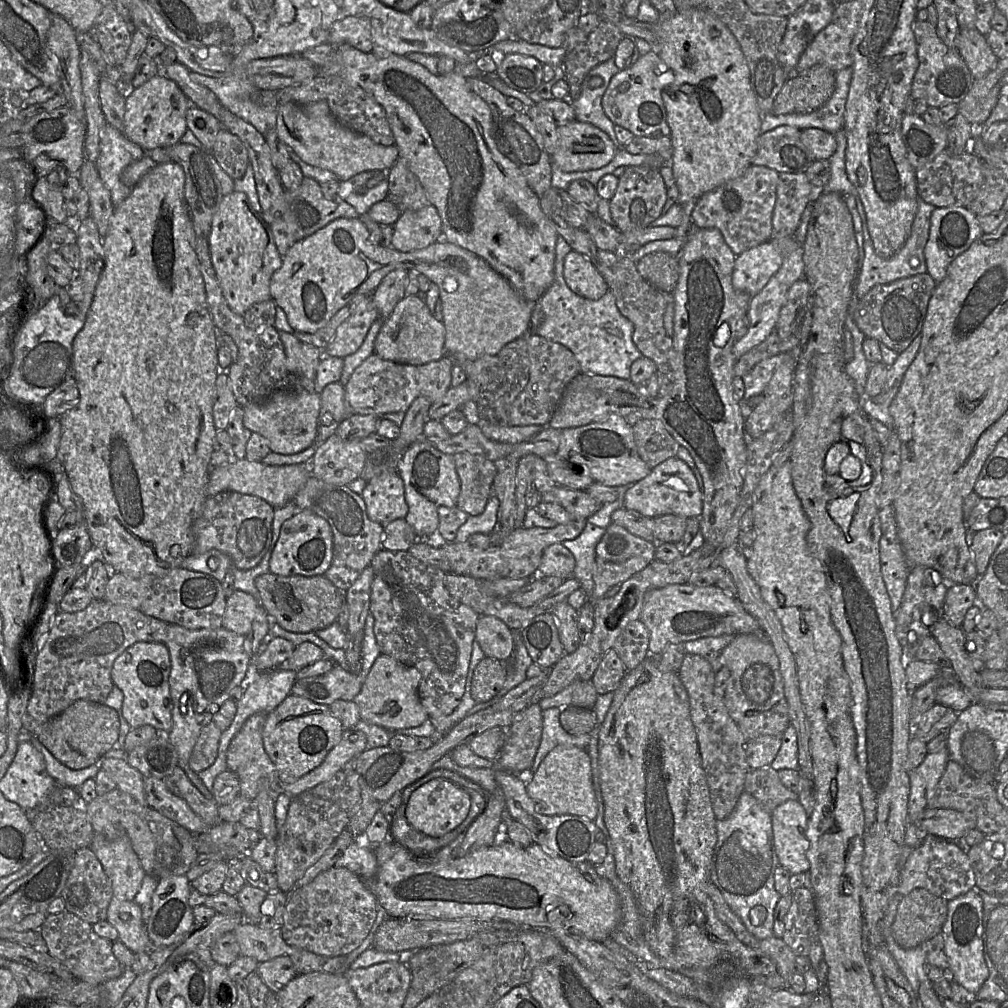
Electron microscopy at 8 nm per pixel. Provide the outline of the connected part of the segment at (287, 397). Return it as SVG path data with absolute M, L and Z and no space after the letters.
M281 389L260 403L242 407L243 424L251 432L262 435L272 452L296 454L309 448L320 428L321 395L305 389Z

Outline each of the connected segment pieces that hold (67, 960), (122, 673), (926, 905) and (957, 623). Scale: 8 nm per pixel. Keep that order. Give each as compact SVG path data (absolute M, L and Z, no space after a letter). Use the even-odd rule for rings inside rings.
M68 911L48 914L40 927L40 933L46 942L48 953L65 966L76 979L98 986L120 977L124 971L124 967L113 954L113 942L97 935L90 923L75 914Z
M137 642L114 661L111 678L123 692L122 714L130 727L150 725L159 732L171 730L173 703L169 685L170 670L170 654L164 643Z
M915 889L903 896L892 924L895 942L901 948L913 949L942 933L947 902L925 889Z
M949 584L945 597L944 617L951 626L961 628L967 611L976 603L974 585Z

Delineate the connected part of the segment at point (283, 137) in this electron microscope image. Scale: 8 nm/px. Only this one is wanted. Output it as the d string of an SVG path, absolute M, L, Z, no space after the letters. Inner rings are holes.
M324 100L308 105L285 103L278 106L276 132L279 140L305 163L333 172L340 182L366 171L390 170L399 158L395 145L379 145L369 137L341 126Z

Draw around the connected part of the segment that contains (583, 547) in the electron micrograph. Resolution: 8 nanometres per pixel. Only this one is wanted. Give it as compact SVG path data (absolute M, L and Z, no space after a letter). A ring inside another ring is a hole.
M587 522L582 533L577 538L562 542L562 545L575 558L575 569L572 577L580 583L580 589L588 596L590 596L594 588L595 548L604 533L604 528Z

